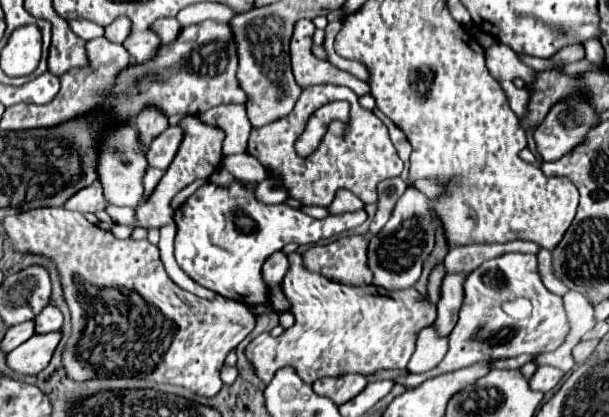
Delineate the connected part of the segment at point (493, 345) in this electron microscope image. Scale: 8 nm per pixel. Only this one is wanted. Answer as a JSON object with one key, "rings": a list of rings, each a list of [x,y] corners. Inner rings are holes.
{"rings":[[[503,254],[499,258],[491,258],[483,262],[477,270],[473,270],[465,280],[465,300],[459,310],[459,322],[449,334],[449,352],[439,366],[425,374],[405,374],[397,376],[393,382],[405,386],[407,390],[417,388],[427,378],[459,370],[483,360],[495,358],[511,358],[519,354],[541,354],[557,350],[569,332],[567,314],[563,308],[563,300],[557,294],[551,294],[537,270],[537,258],[533,254]],[[513,298],[529,298],[533,312],[525,320],[513,320],[503,312],[503,302]]]}

